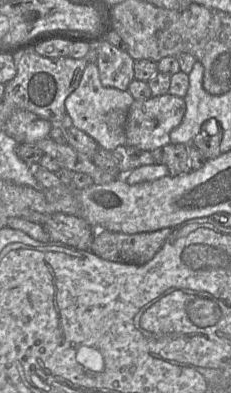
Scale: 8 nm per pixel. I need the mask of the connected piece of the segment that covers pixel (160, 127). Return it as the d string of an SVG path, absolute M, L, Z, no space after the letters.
M170 93L134 100L125 125L126 145L143 150L162 148L170 143L170 133L186 112L185 98Z

